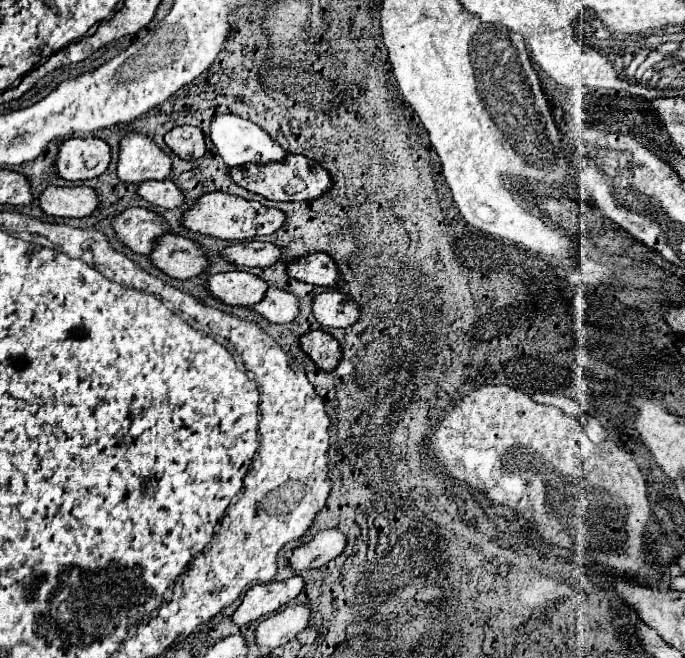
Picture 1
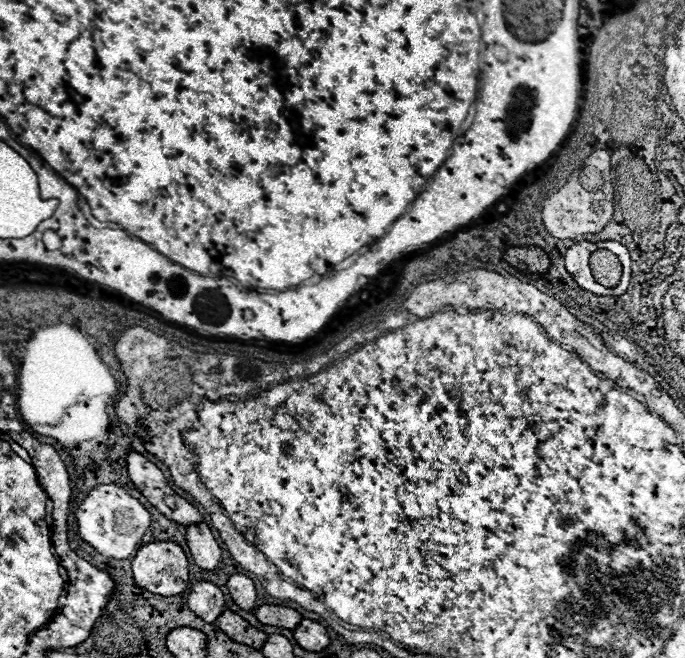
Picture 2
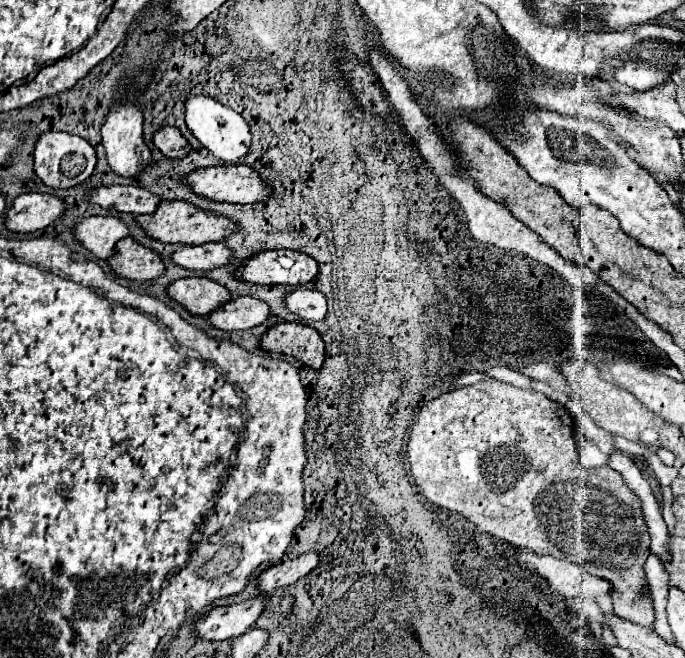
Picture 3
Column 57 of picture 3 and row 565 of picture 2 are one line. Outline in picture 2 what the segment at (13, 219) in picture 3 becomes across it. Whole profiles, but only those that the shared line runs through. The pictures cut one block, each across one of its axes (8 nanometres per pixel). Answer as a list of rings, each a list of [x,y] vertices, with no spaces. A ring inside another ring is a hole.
[[[192,524],[186,528],[186,544],[190,548],[192,560],[202,570],[216,570],[222,562],[222,550],[214,540],[208,524]]]

